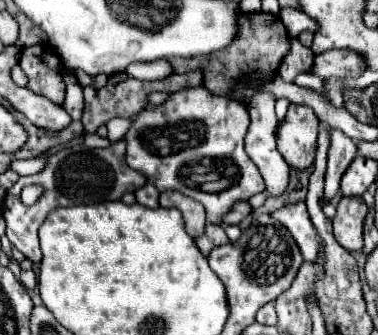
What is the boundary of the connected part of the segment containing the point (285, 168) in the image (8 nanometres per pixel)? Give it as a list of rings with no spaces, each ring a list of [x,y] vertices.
[[[262,92],[256,94],[250,102],[248,102],[248,112],[250,112],[250,128],[246,134],[246,154],[250,156],[250,160],[260,168],[260,174],[266,182],[266,192],[270,196],[280,196],[286,192],[286,186],[290,182],[290,166],[286,164],[286,160],[282,158],[282,154],[276,150],[276,128],[278,128],[278,118],[274,114],[274,102],[276,96]]]

